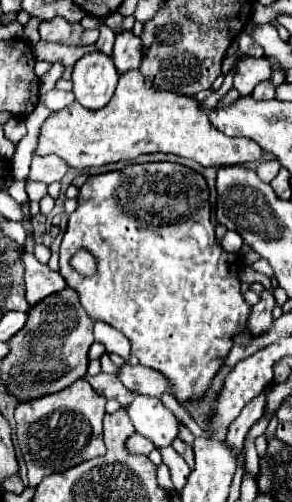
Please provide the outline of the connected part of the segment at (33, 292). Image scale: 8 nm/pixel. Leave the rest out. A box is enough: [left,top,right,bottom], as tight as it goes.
[21,252,67,304]

